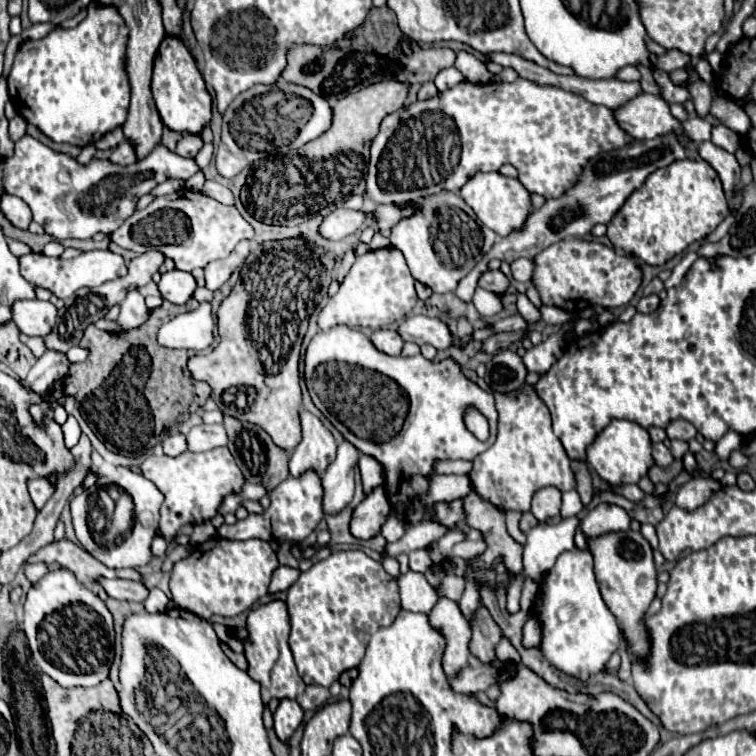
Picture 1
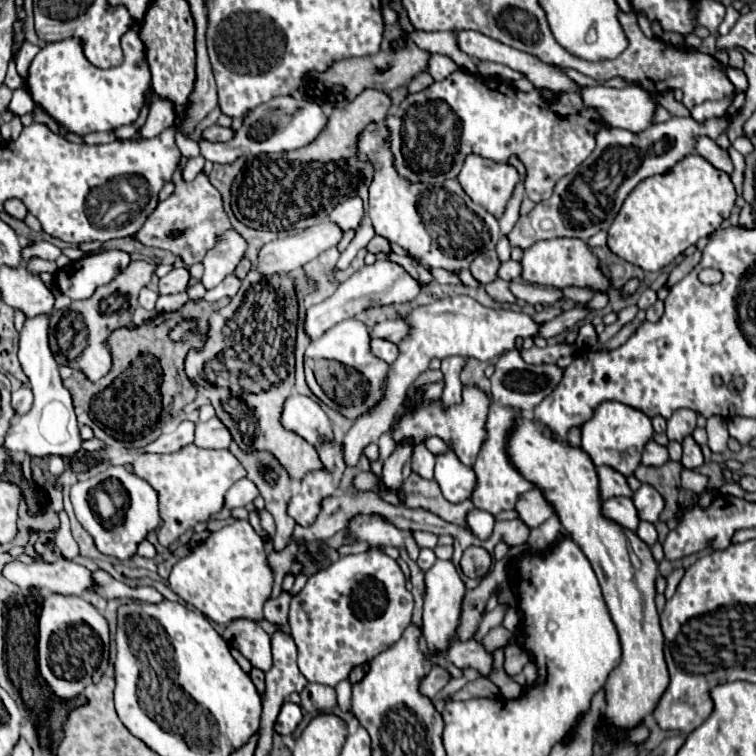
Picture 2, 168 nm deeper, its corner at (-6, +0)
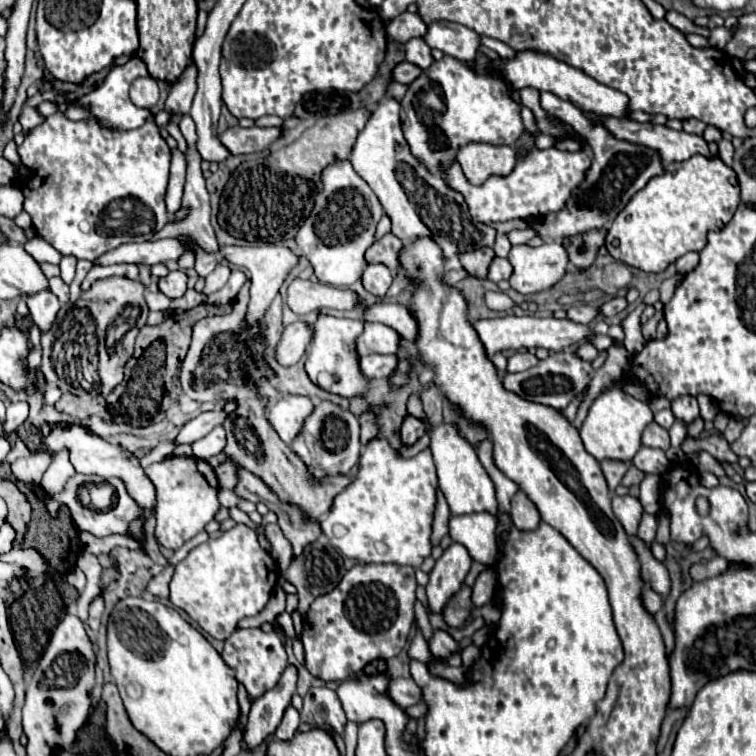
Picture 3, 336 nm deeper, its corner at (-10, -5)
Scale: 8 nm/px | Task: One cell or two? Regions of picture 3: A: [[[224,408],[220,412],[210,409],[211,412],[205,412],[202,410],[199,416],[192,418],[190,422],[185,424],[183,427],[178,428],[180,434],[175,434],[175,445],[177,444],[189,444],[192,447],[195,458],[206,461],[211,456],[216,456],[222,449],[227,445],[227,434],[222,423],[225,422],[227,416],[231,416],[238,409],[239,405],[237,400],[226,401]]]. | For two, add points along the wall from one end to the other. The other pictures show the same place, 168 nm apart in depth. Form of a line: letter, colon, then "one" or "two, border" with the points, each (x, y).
A: two, border (221, 424), (215, 426), (191, 445)

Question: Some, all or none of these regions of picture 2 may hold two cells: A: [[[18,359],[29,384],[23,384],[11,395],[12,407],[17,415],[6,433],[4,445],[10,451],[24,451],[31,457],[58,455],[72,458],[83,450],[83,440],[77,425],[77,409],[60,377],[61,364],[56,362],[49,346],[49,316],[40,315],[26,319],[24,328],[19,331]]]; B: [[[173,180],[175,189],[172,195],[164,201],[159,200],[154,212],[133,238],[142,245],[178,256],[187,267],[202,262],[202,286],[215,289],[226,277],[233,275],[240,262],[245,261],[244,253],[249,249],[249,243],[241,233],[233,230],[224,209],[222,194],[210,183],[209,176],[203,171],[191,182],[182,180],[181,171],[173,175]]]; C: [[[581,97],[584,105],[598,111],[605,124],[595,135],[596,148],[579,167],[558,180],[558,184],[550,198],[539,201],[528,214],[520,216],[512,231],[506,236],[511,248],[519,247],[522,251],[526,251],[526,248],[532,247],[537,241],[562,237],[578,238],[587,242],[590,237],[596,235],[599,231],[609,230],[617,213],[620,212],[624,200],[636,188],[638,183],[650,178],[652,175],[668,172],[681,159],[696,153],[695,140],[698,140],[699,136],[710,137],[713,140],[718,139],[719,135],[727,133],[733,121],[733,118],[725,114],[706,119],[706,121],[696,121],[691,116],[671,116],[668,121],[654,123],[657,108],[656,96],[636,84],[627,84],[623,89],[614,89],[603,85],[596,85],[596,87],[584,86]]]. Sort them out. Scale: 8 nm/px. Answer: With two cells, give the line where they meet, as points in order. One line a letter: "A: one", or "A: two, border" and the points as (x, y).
A: two, border (28, 384), (33, 394), (32, 404), (24, 413), (17, 414)
B: two, border (232, 230), (227, 230), (218, 239), (214, 246), (205, 254), (202, 262)
C: two, border (654, 123), (640, 132), (631, 132), (609, 125), (605, 126)

